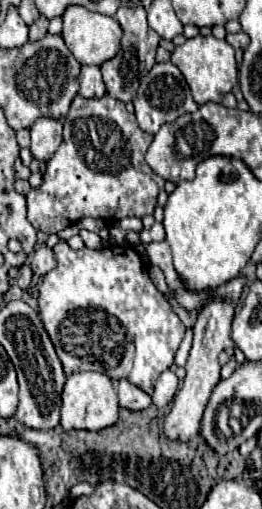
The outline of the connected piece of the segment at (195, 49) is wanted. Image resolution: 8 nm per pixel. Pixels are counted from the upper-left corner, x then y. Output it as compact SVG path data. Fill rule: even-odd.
M196 36L196 38L186 40L182 46L178 46L172 52L172 64L176 64L180 72L184 74L192 90L194 102L198 106L206 102L220 104L222 96L228 94L238 82L238 64L234 60L234 48L226 40L218 40L214 36Z

